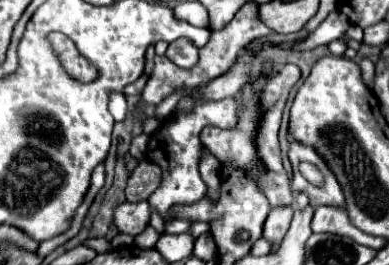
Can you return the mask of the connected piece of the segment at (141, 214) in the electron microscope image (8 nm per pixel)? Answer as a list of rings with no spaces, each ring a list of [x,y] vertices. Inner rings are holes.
[[[145,201],[135,203],[135,205],[121,203],[115,209],[113,223],[117,225],[117,229],[121,233],[127,233],[127,235],[135,237],[135,235],[139,235],[149,225],[149,219],[151,219],[151,207],[147,207]]]

